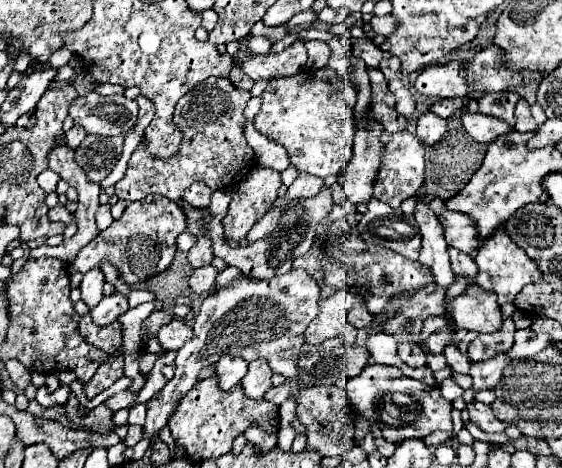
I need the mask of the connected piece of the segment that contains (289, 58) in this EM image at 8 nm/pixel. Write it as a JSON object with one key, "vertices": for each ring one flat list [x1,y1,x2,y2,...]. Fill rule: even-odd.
{"vertices":[[296,42,278,54,258,54,246,62,240,62,242,70,256,80,272,80,282,76,294,76,306,68,306,46]]}

